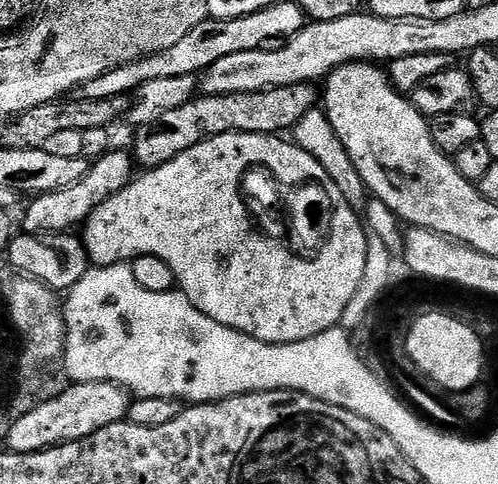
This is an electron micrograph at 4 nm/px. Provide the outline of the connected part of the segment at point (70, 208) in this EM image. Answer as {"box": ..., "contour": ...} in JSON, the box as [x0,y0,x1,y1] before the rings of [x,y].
{"box":[23,149,134,235],"contour":[[[113,149],[104,154],[101,159],[95,160],[89,166],[86,177],[82,177],[82,181],[78,181],[78,185],[66,185],[66,189],[35,196],[29,202],[32,204],[24,211],[23,230],[30,235],[58,235],[79,228],[84,220],[90,217],[90,213],[94,213],[94,209],[98,209],[98,205],[102,205],[102,201],[106,201],[114,193],[126,189],[132,182],[134,159],[127,150],[124,151]]]}

